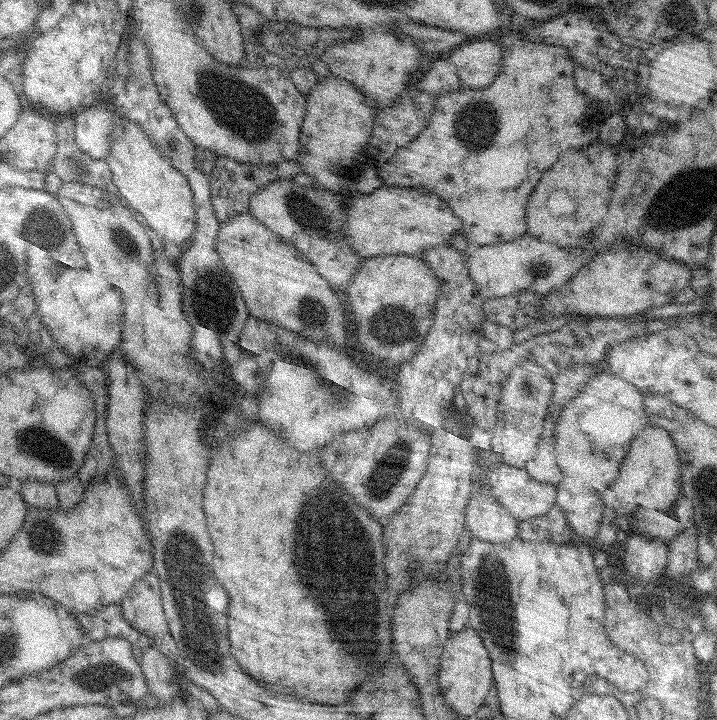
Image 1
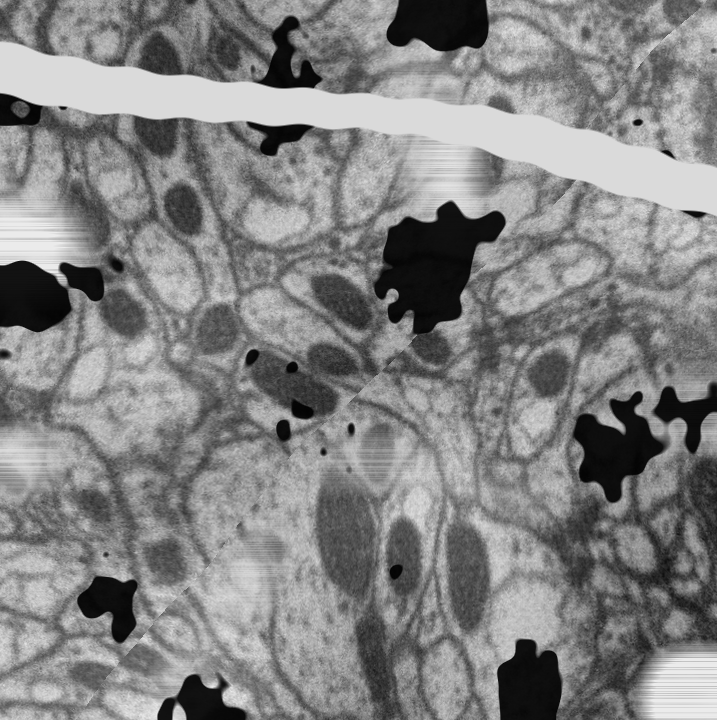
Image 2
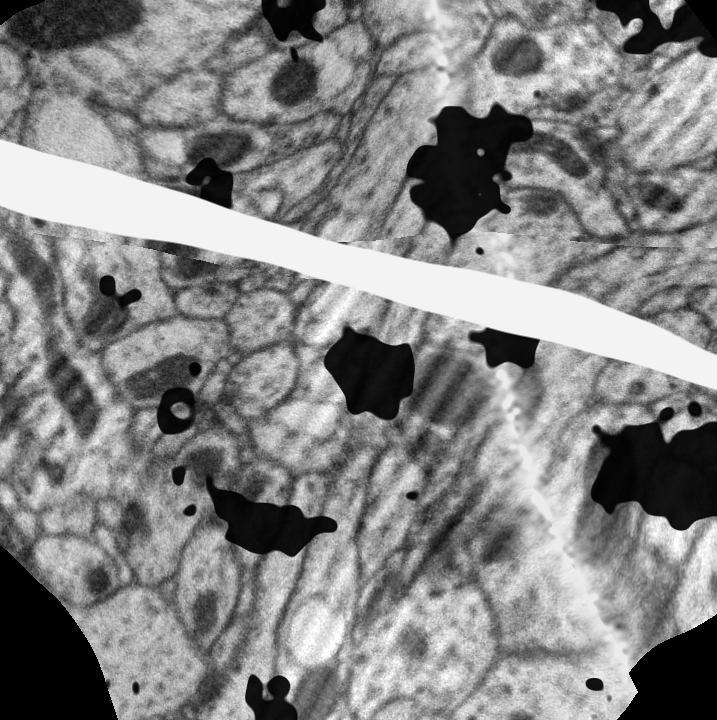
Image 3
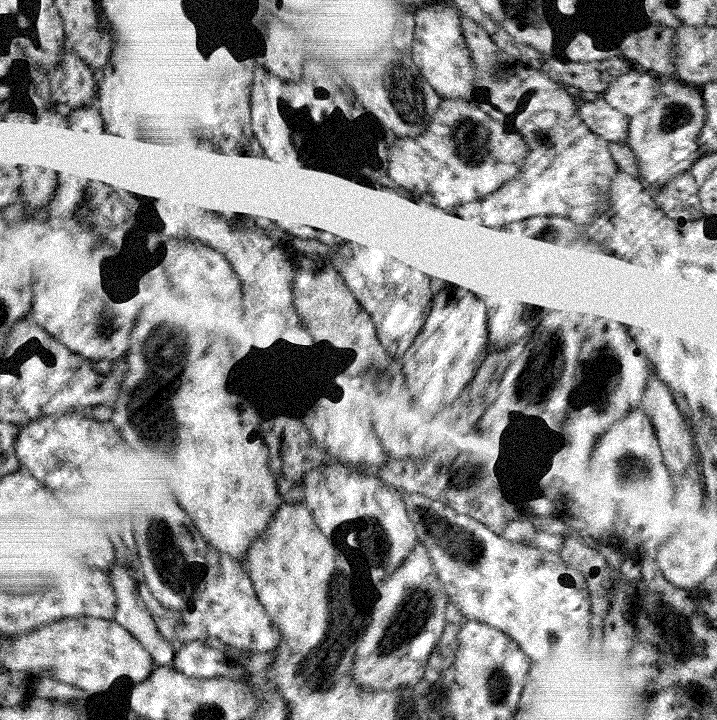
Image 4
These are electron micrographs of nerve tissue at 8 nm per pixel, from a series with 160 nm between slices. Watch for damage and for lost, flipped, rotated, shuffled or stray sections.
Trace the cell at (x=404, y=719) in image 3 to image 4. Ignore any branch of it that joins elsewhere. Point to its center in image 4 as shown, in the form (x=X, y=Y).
(x=39, y=173)

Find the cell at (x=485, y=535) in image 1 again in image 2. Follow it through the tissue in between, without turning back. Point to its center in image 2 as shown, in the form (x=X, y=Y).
(x=286, y=395)

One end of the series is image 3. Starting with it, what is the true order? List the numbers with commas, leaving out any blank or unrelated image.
3, 4, 2, 1

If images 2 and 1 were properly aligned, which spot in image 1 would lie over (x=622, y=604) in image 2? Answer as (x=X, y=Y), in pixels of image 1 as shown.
(x=631, y=604)

